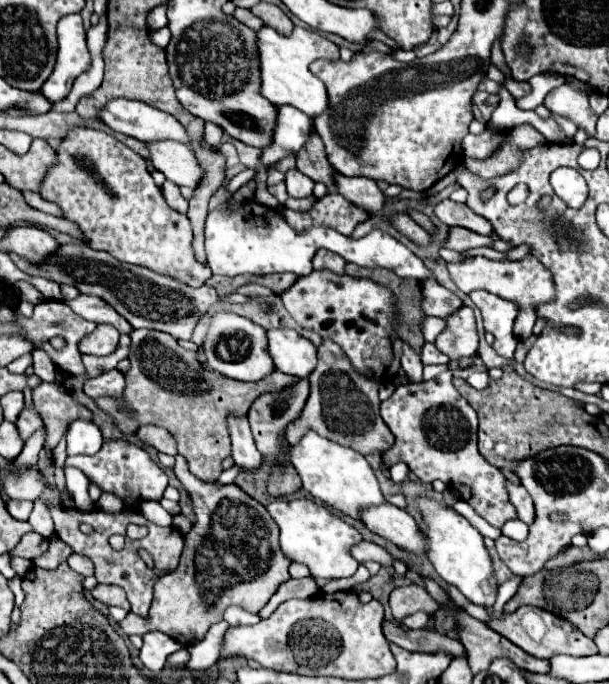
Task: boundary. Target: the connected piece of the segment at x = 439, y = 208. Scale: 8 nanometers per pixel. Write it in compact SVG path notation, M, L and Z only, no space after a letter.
M450 198L446 200L440 200L434 208L436 216L448 224L448 226L464 226L468 230L474 230L478 234L494 234L494 228L490 226L490 222L486 222L486 218L474 214L466 204L460 204L460 202L454 202Z

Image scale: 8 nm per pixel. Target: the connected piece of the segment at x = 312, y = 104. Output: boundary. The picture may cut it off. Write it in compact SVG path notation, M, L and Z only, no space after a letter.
M264 26L258 30L258 48L260 48L260 68L262 68L262 96L268 98L272 104L288 104L298 110L302 110L310 118L318 118L318 114L326 112L328 98L326 98L326 86L310 74L310 64L318 58L324 60L340 60L340 50L334 42L328 38L304 30L294 28L290 36L278 36L276 30L270 26Z

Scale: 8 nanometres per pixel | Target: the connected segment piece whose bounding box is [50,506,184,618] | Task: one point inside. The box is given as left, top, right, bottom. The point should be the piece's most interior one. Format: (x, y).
(136, 567)

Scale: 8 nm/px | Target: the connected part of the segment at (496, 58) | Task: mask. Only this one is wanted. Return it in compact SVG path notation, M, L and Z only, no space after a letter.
M495 42L491 49L490 60L492 64L497 66L504 74L510 73L510 69L505 62L503 52L501 50L500 42Z

